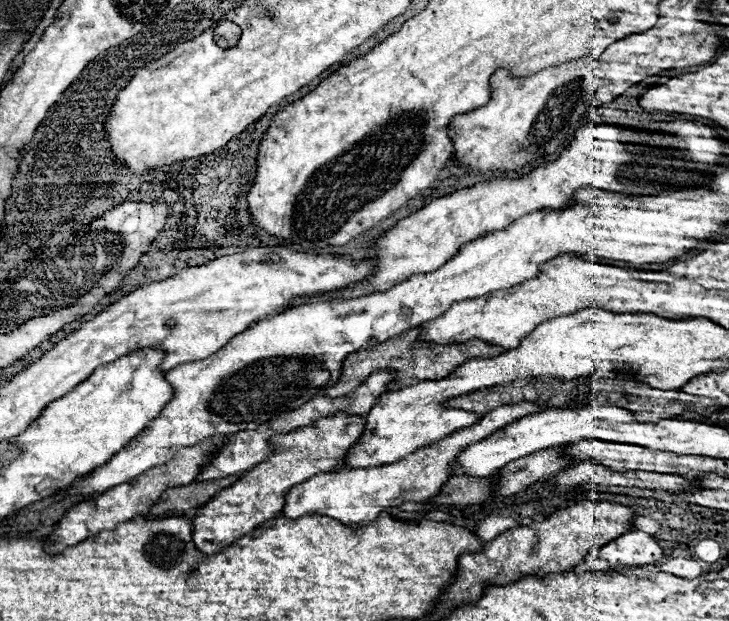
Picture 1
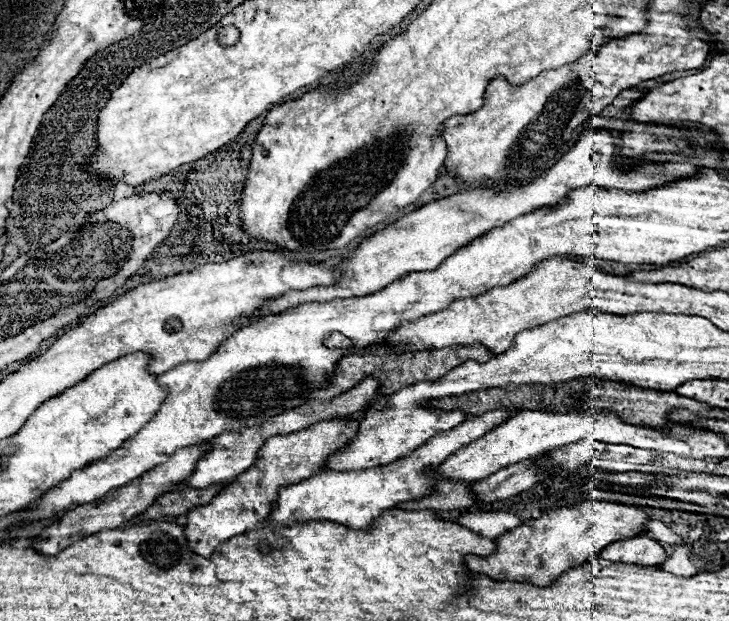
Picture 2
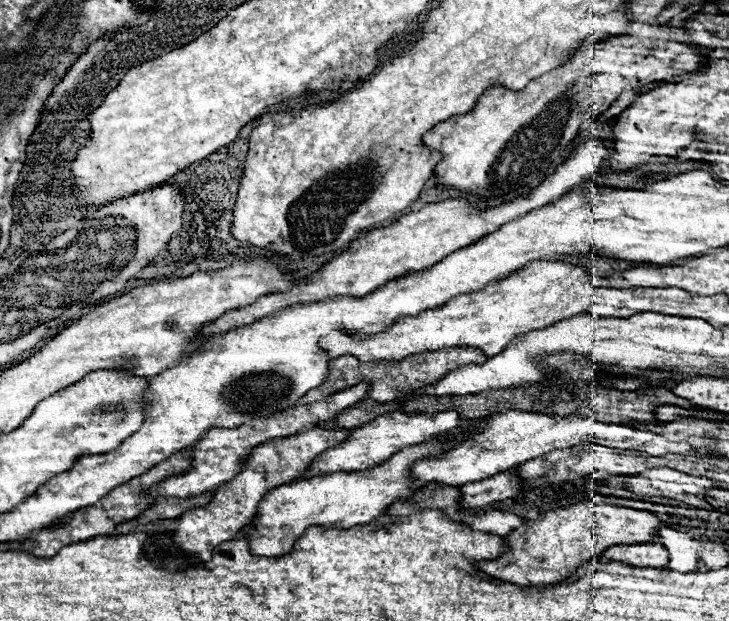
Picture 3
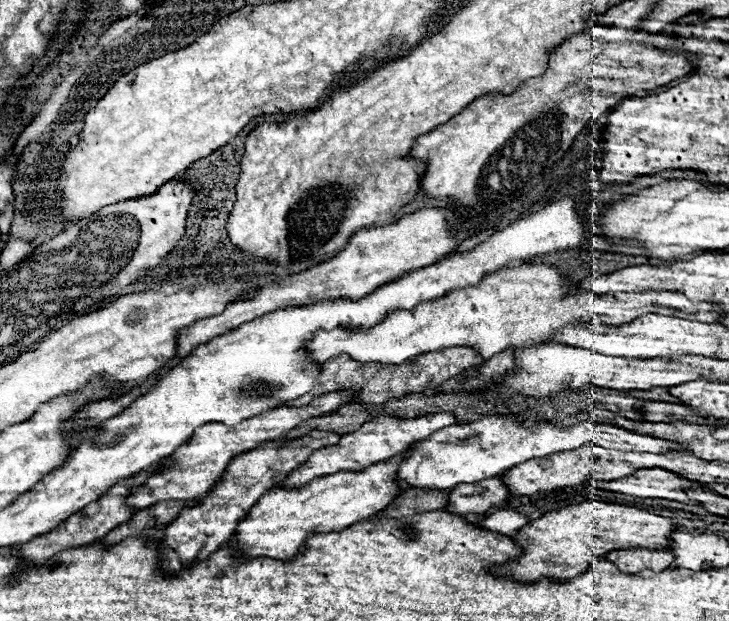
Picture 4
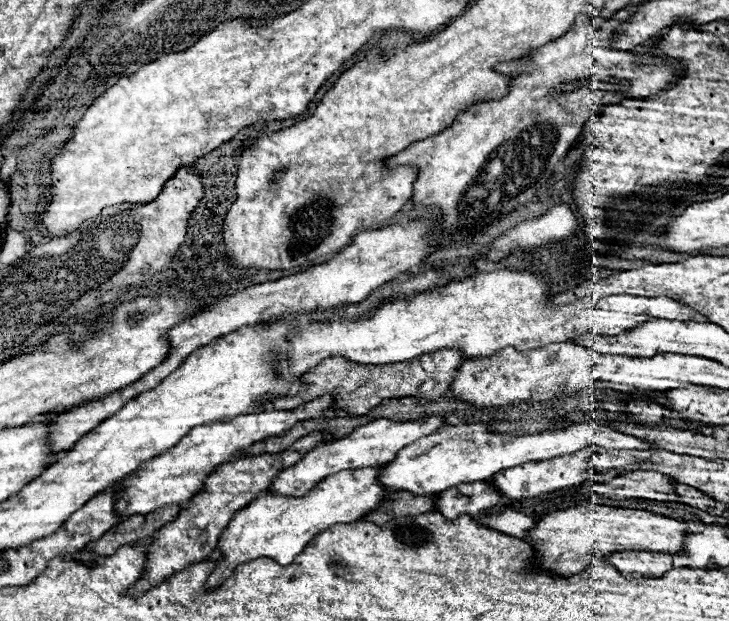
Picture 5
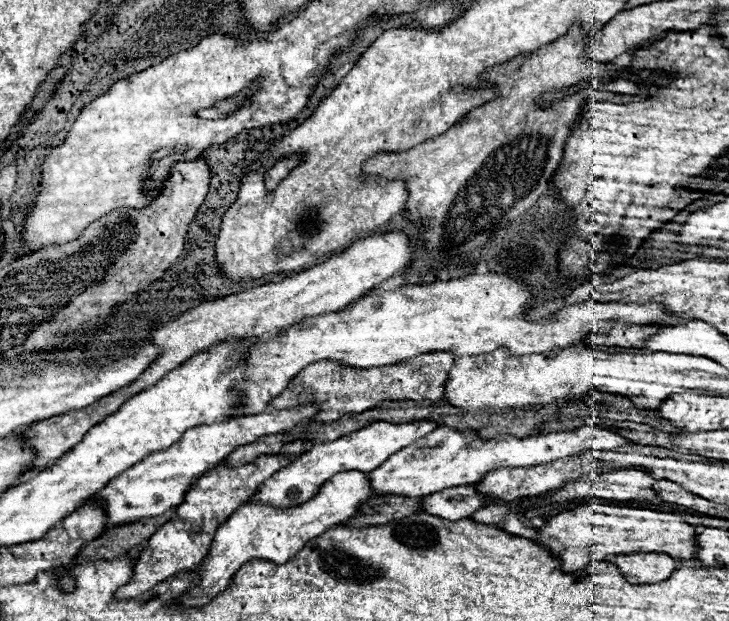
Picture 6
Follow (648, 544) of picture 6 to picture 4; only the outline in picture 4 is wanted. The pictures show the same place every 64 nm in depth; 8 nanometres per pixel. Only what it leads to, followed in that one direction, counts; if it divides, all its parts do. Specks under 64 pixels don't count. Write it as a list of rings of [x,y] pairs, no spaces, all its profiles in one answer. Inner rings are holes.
[[[584,502],[576,506],[566,506],[556,512],[548,512],[538,520],[528,522],[520,528],[514,540],[524,548],[524,554],[494,572],[510,576],[518,582],[534,582],[540,578],[574,578],[584,574],[594,558],[604,556],[610,548],[668,548],[670,536],[676,532],[676,522],[658,514],[650,514],[640,508],[604,504],[604,502]]]

